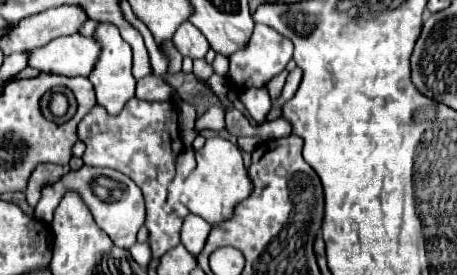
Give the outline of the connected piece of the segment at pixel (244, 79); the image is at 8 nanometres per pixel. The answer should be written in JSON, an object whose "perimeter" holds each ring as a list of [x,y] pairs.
{"perimeter":[[[259,23],[259,25],[255,25],[255,33],[249,41],[249,47],[239,53],[233,53],[229,57],[231,69],[227,75],[227,83],[235,85],[239,91],[249,89],[249,87],[263,87],[263,85],[267,85],[267,81],[271,77],[275,77],[277,73],[281,73],[285,69],[291,55],[293,55],[293,43],[287,37],[279,35],[275,29]]]}

